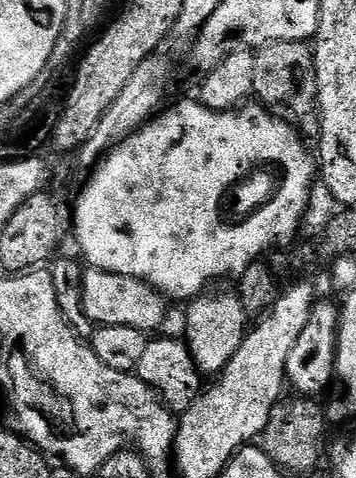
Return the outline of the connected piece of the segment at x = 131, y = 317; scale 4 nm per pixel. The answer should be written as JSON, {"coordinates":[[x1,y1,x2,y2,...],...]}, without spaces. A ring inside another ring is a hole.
{"coordinates":[[87,269,82,286,83,312,95,327,127,326,153,332,166,318,167,299,147,282,132,276,120,276,107,270]]}

